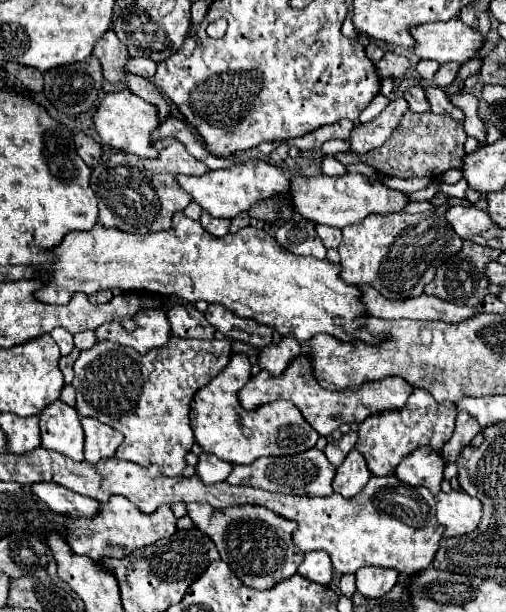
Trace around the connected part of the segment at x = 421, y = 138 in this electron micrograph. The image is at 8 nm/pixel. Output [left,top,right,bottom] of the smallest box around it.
[337,112,467,178]

